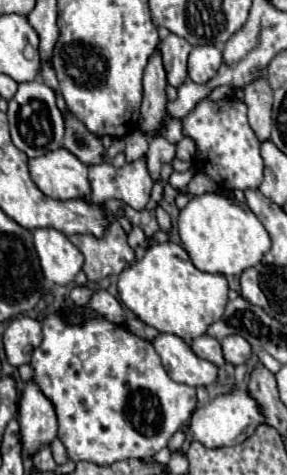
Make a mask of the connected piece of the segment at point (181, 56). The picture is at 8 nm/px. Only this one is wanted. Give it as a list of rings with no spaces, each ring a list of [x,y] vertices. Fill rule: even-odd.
[[[168,34],[160,42],[160,52],[162,52],[164,70],[166,70],[166,80],[174,88],[184,84],[186,78],[188,78],[186,62],[188,62],[190,50],[192,50],[192,46],[184,38],[180,38],[176,34]]]

